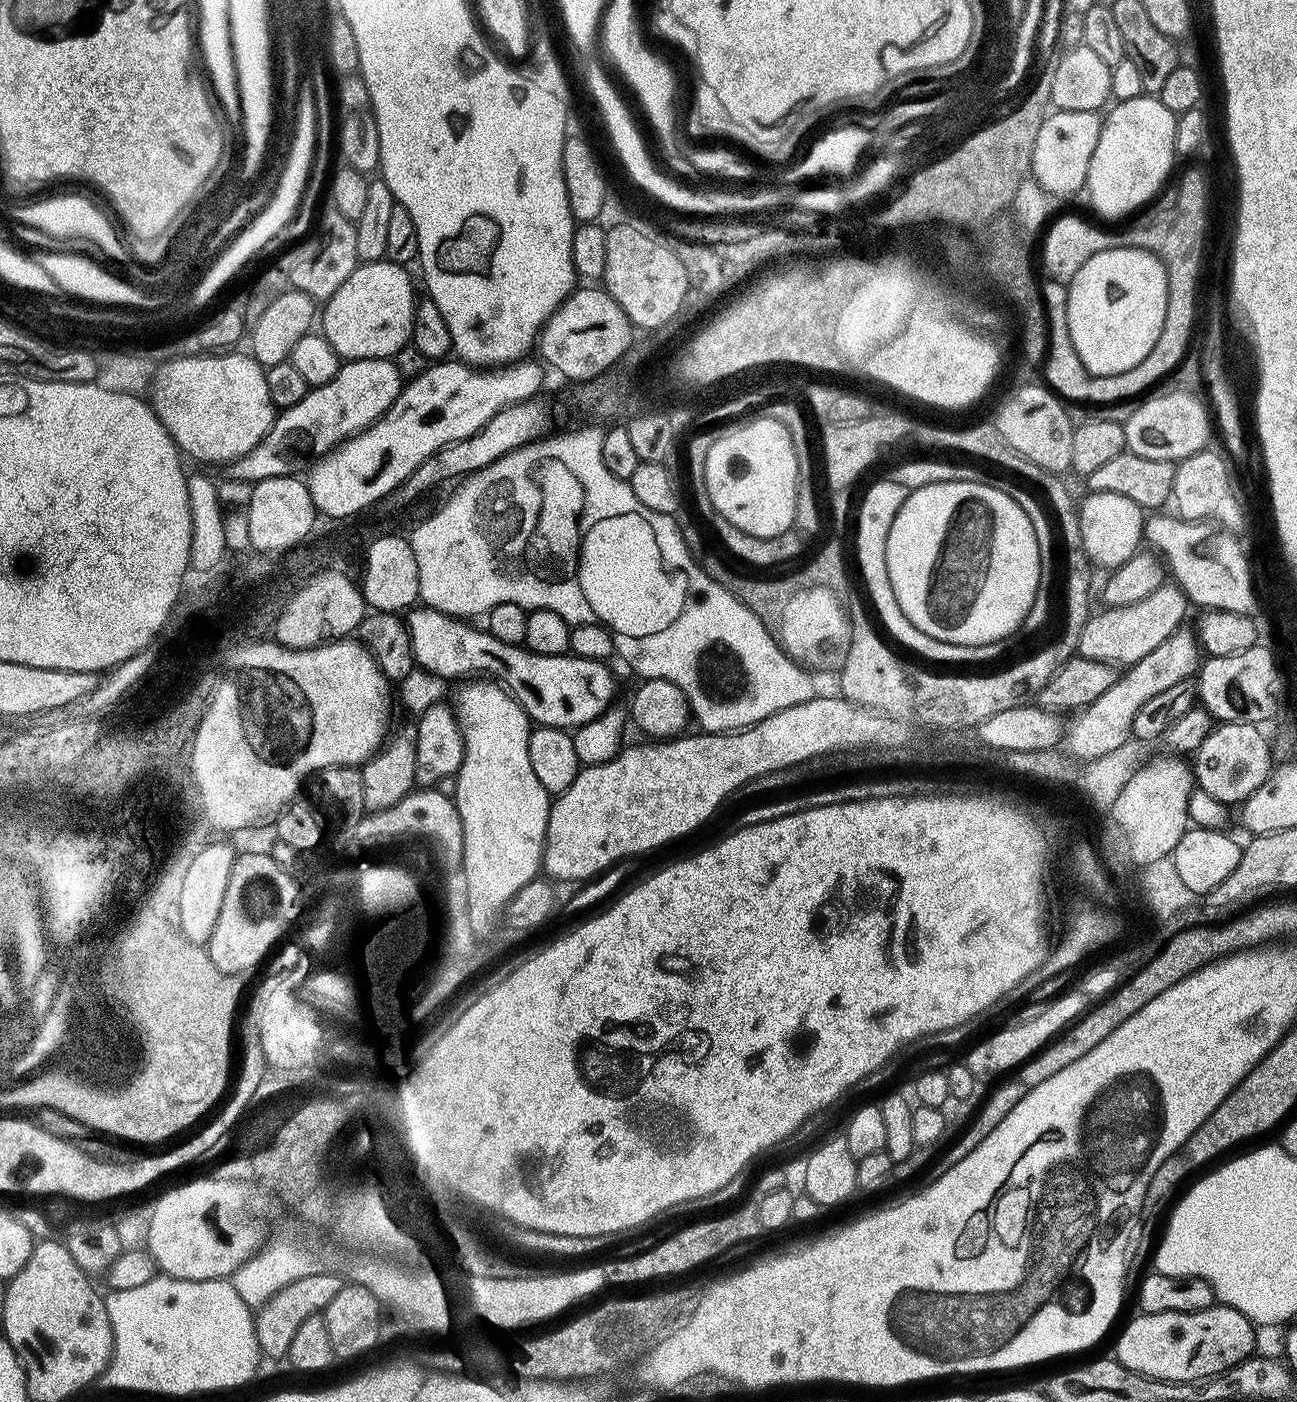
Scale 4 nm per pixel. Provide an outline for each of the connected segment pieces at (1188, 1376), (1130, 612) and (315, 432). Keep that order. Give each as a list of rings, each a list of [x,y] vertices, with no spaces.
[[[1217,1303],[1211,1308],[1203,1308],[1197,1312],[1163,1312],[1162,1314],[1136,1314],[1136,1317],[1125,1326],[1120,1332],[1120,1337],[1116,1340],[1116,1352],[1114,1359],[1122,1366],[1126,1366],[1130,1370],[1134,1370],[1143,1376],[1151,1376],[1154,1380],[1163,1380],[1165,1382],[1195,1382],[1198,1380],[1206,1380],[1213,1376],[1227,1373],[1227,1368],[1232,1368],[1235,1364],[1240,1364],[1248,1355],[1253,1355],[1256,1346],[1256,1328],[1252,1321],[1246,1319],[1237,1308],[1230,1308],[1227,1304]]]
[[[1166,582],[1154,594],[1146,594],[1142,602],[1130,602],[1130,606],[1105,607],[1089,616],[1080,635],[1079,655],[1086,660],[1103,660],[1113,666],[1131,666],[1154,646],[1162,646],[1166,638],[1181,631],[1184,615],[1190,609],[1190,601],[1175,583]]]
[[[391,359],[383,360],[350,360],[341,363],[338,374],[328,383],[320,388],[312,388],[298,406],[290,406],[283,409],[277,415],[276,421],[272,423],[270,431],[264,435],[262,442],[250,450],[250,454],[242,454],[242,458],[225,464],[222,468],[223,479],[241,480],[247,484],[257,484],[260,480],[265,480],[271,476],[291,476],[297,471],[296,467],[300,464],[300,456],[307,452],[323,454],[331,452],[341,440],[348,439],[356,433],[373,424],[384,411],[389,408],[398,398],[402,387],[400,372],[392,365]]]

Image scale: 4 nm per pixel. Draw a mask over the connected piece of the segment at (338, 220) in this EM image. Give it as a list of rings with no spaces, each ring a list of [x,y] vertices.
[[[334,206],[320,216],[320,225],[316,228],[313,236],[305,238],[301,244],[296,244],[281,260],[278,266],[288,276],[291,287],[299,292],[310,294],[317,301],[327,302],[336,293],[338,286],[350,278],[350,274],[358,267],[358,238],[356,237],[355,223],[342,214]]]

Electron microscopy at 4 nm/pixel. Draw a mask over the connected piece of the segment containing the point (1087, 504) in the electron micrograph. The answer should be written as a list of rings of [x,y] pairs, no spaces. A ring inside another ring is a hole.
[[[1088,492],[1078,504],[1082,546],[1093,565],[1113,570],[1124,565],[1129,558],[1141,551],[1146,536],[1146,512],[1130,498],[1109,492]]]

